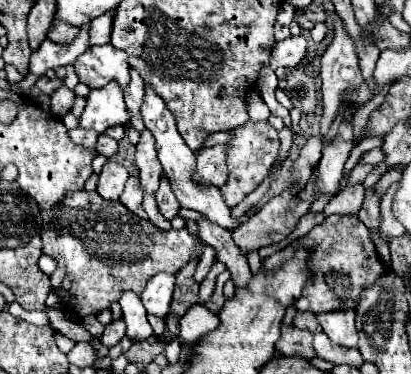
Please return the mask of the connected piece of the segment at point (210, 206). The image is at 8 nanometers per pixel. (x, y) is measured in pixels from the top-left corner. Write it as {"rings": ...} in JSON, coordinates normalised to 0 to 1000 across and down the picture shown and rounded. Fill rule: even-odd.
{"rings":[[[353,233],[353,259],[348,259],[348,281],[343,281],[343,313],[348,313],[348,329],[353,340],[372,356],[377,377],[382,377],[382,409],[387,409],[387,430],[397,441],[397,457],[401,468],[411,473],[416,484],[416,505],[431,527],[431,537],[440,543],[440,553],[450,559],[470,559],[470,564],[484,564],[494,570],[509,591],[528,596],[528,602],[543,602],[547,612],[572,612],[577,607],[577,586],[567,586],[557,575],[557,553],[543,543],[543,527],[538,527],[538,511],[518,495],[489,495],[479,489],[474,479],[474,414],[470,404],[445,382],[436,350],[431,350],[431,334],[426,334],[426,313],[421,302],[406,291],[401,270],[367,238],[367,233]]]}

